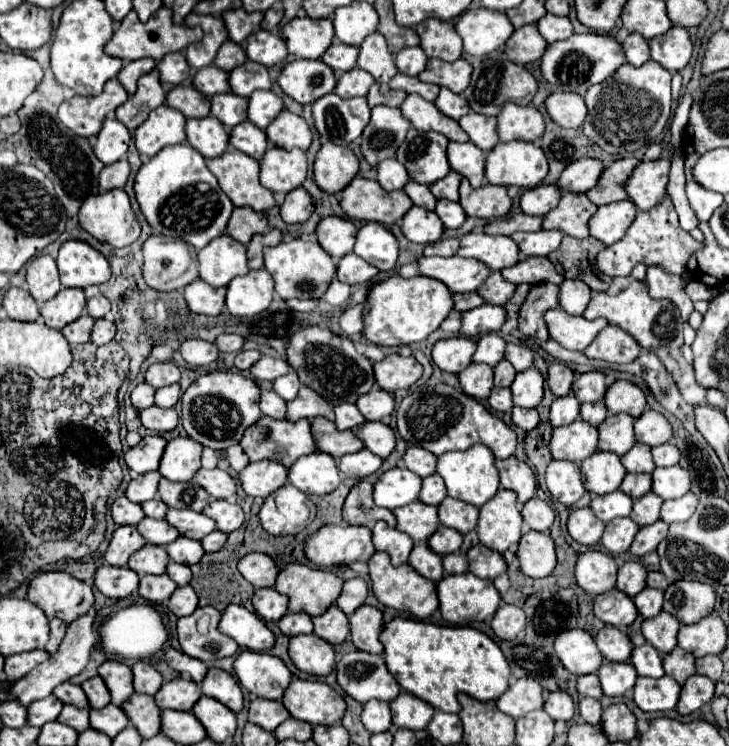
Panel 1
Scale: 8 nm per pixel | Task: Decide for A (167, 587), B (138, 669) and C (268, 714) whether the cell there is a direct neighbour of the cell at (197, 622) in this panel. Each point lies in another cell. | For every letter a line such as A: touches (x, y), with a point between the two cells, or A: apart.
A: apart
B: apart
C: apart

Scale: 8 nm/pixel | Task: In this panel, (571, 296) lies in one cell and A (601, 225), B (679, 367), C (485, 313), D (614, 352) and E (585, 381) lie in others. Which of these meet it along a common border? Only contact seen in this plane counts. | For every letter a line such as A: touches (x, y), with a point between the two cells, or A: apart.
A: apart
B: touches (587, 307)
C: apart
D: apart
E: apart

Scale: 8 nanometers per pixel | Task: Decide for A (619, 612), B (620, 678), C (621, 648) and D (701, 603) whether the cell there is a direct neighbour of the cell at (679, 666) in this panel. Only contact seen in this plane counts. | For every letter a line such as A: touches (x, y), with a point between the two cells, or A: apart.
A: apart
B: apart
C: apart
D: apart

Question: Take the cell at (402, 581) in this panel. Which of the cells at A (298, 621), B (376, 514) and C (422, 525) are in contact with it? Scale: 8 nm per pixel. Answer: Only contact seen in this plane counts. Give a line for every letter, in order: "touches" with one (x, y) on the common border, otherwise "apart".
A: apart
B: apart
C: apart

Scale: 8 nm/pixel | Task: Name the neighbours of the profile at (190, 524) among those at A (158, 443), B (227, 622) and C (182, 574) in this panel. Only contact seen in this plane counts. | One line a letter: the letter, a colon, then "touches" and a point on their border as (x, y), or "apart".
A: apart
B: apart
C: apart

